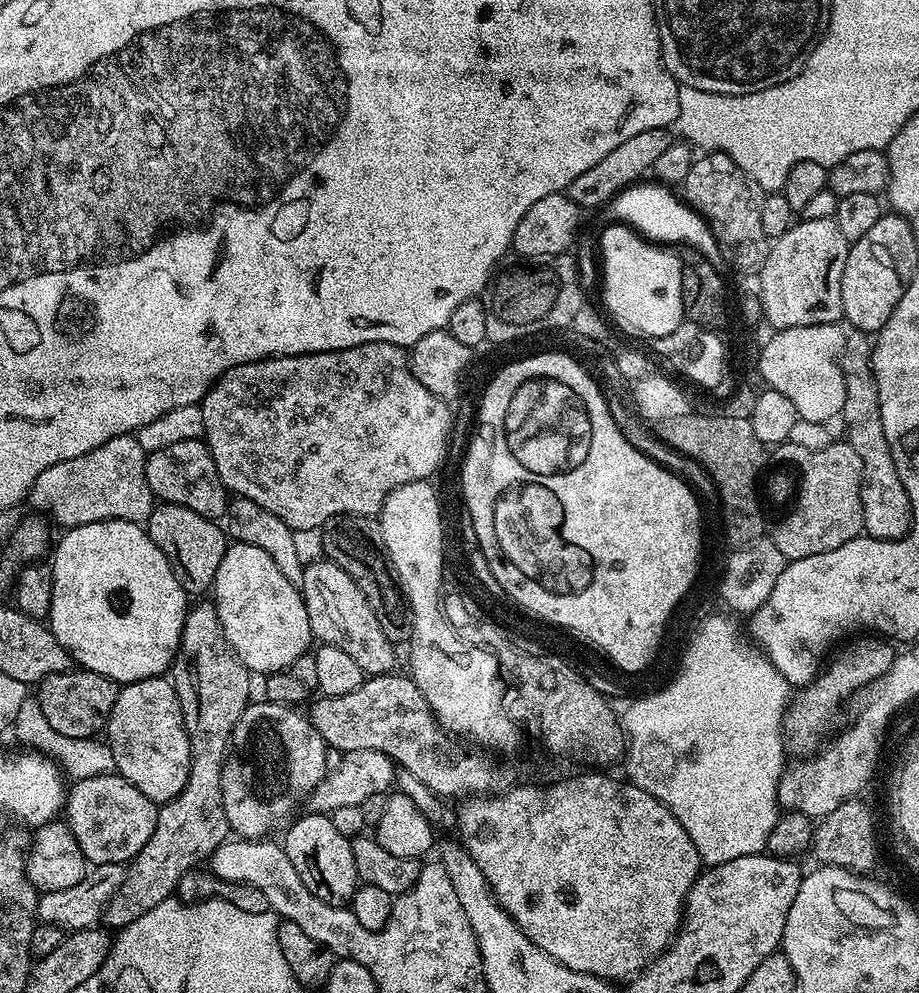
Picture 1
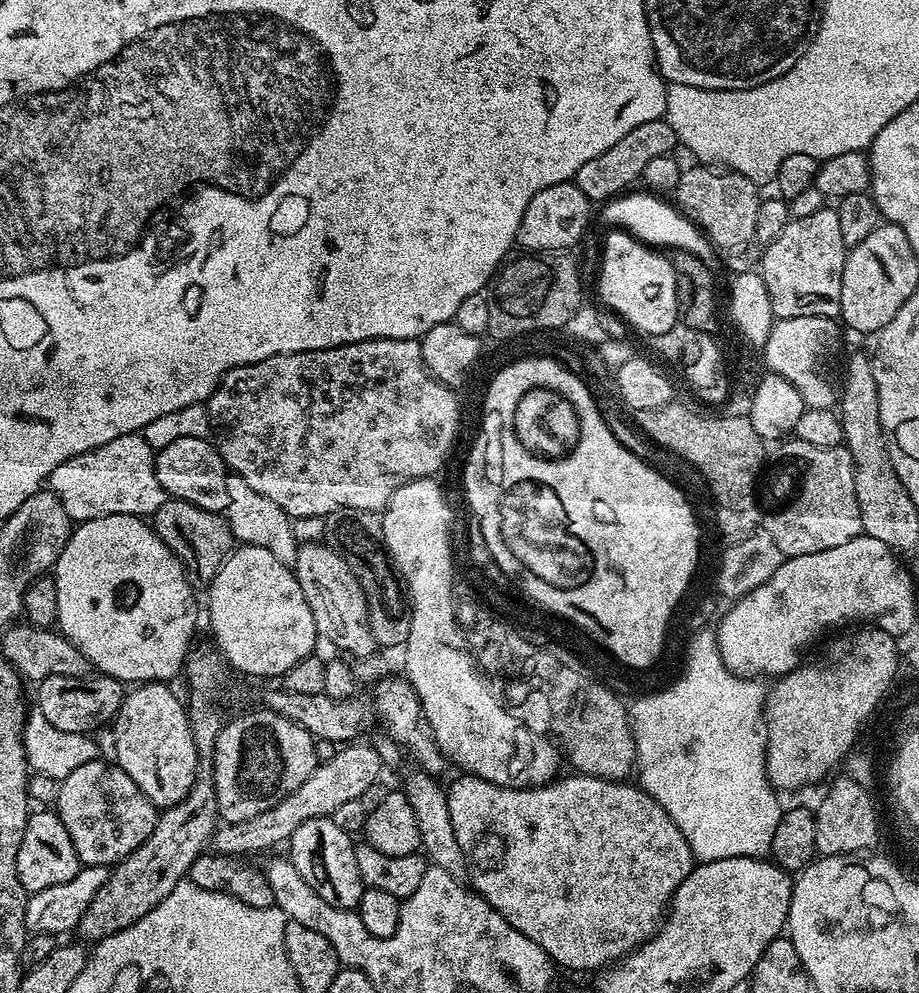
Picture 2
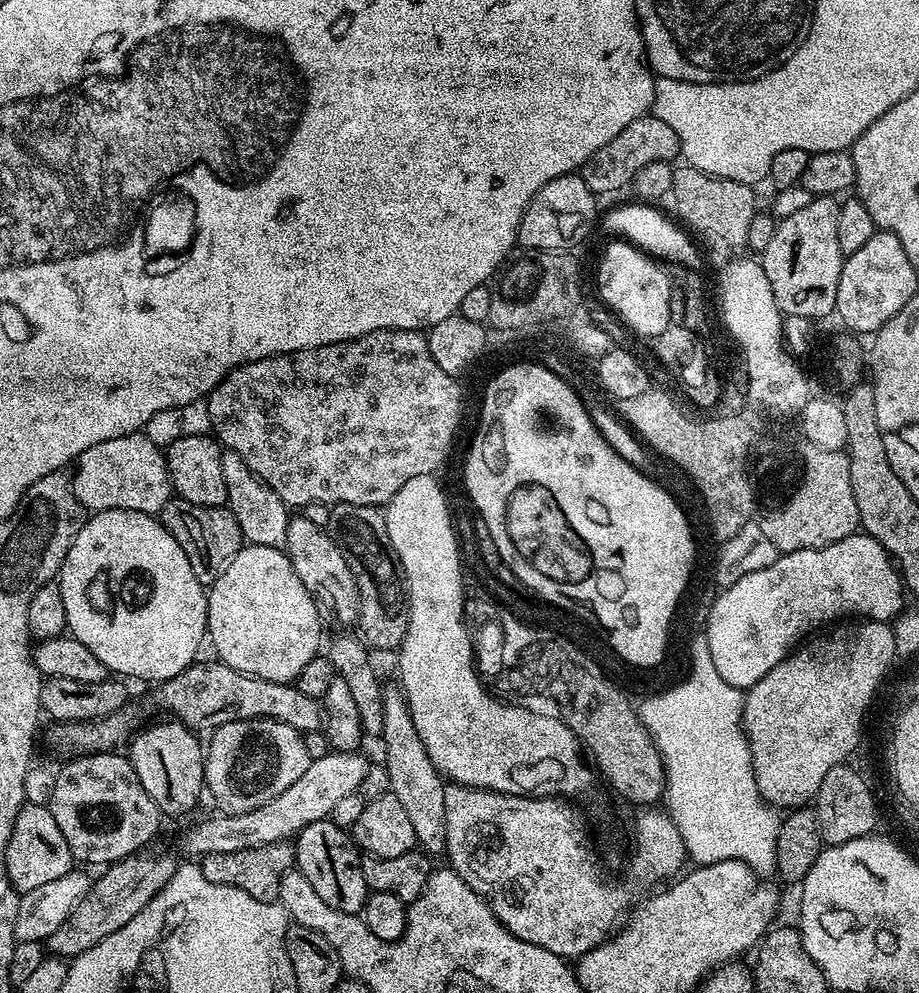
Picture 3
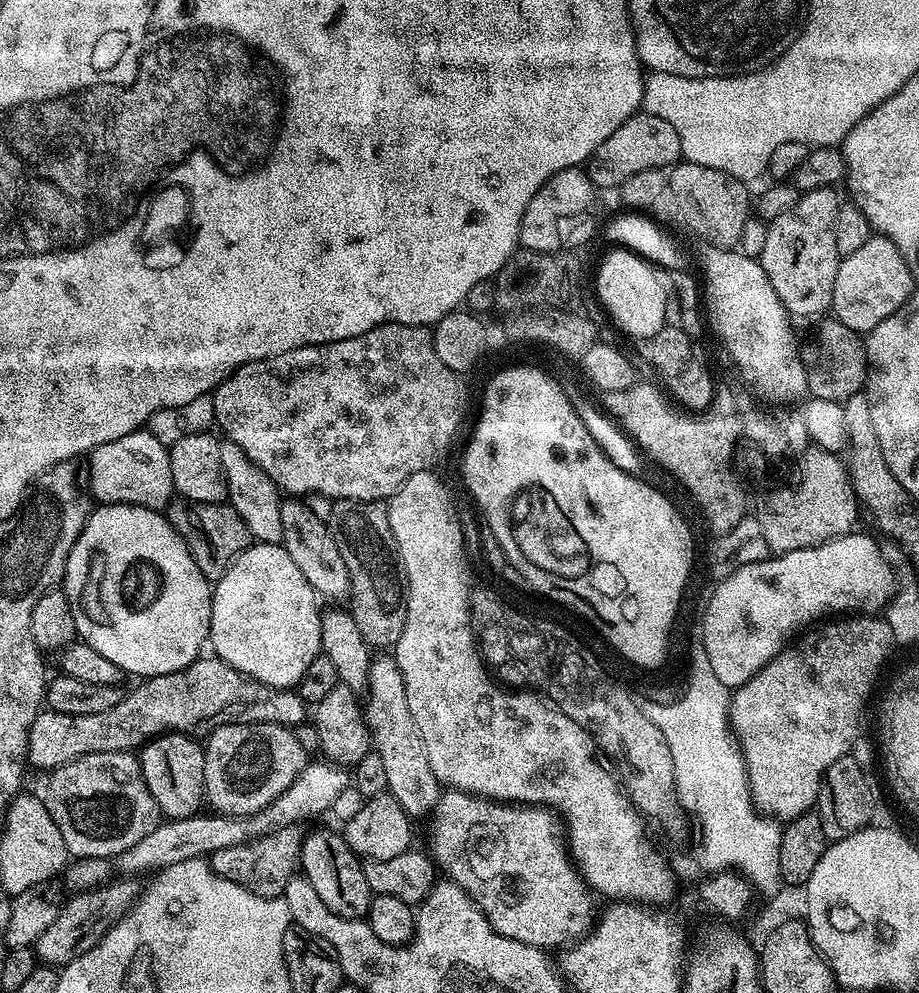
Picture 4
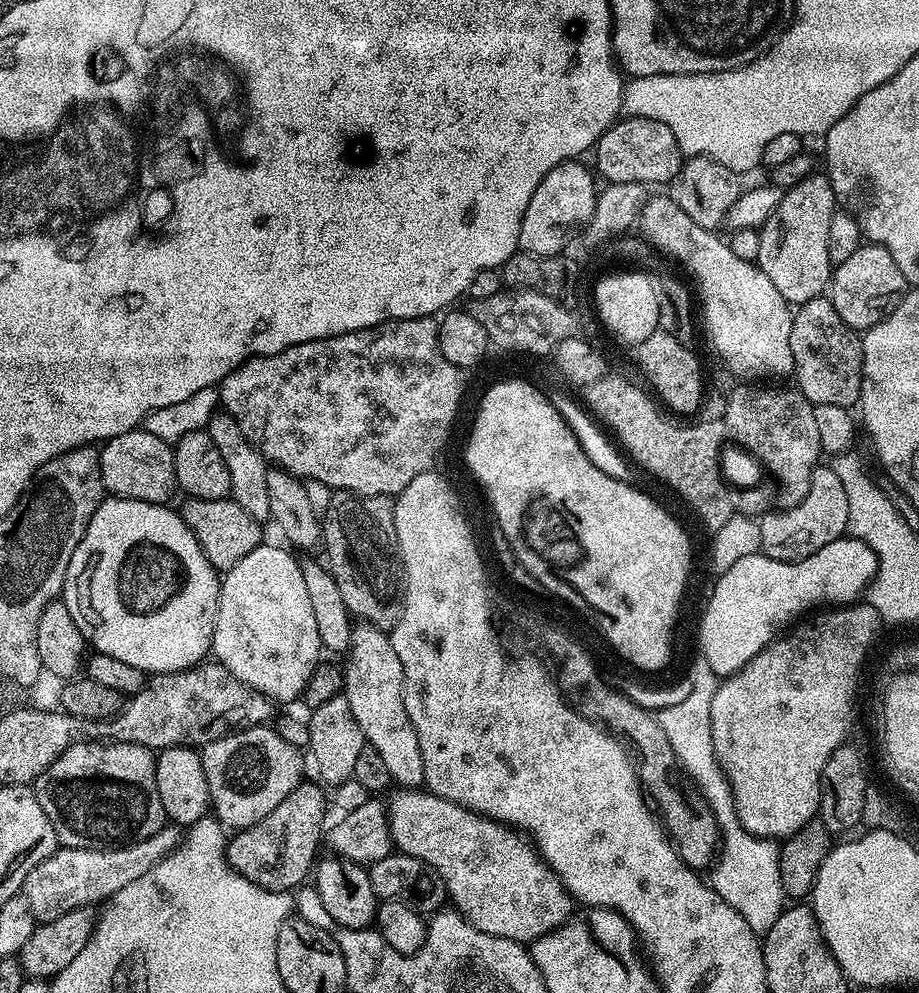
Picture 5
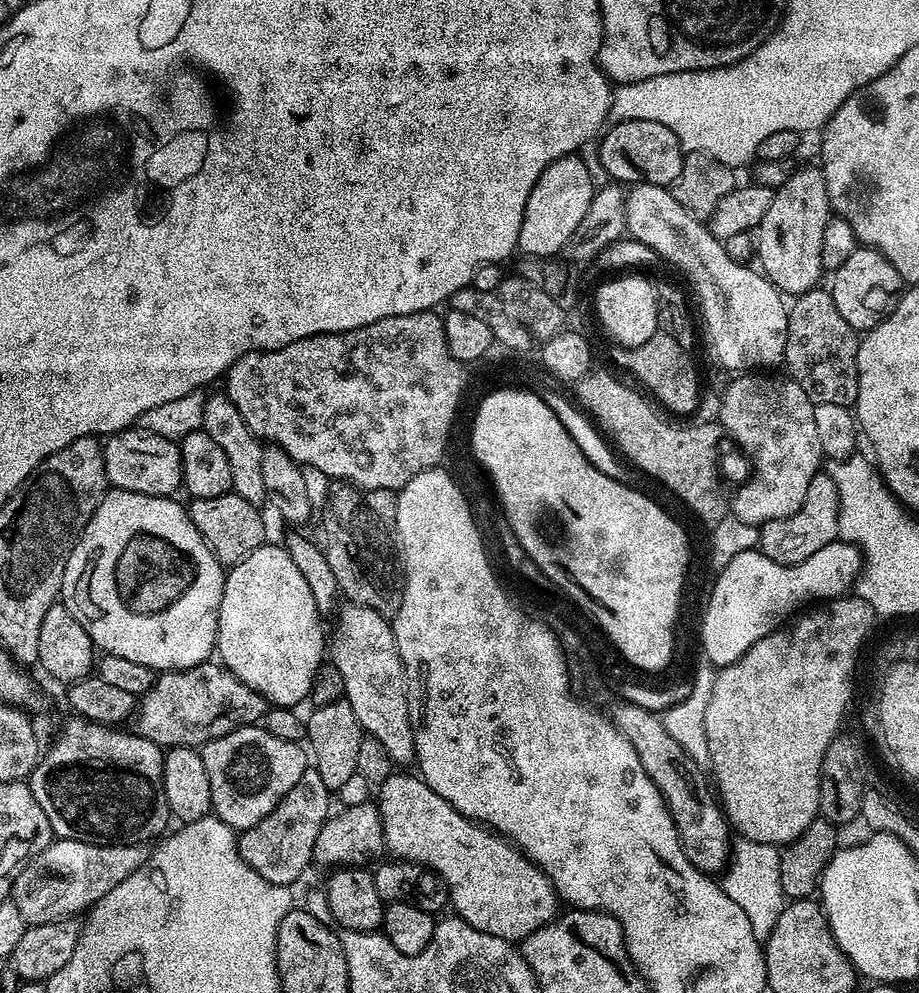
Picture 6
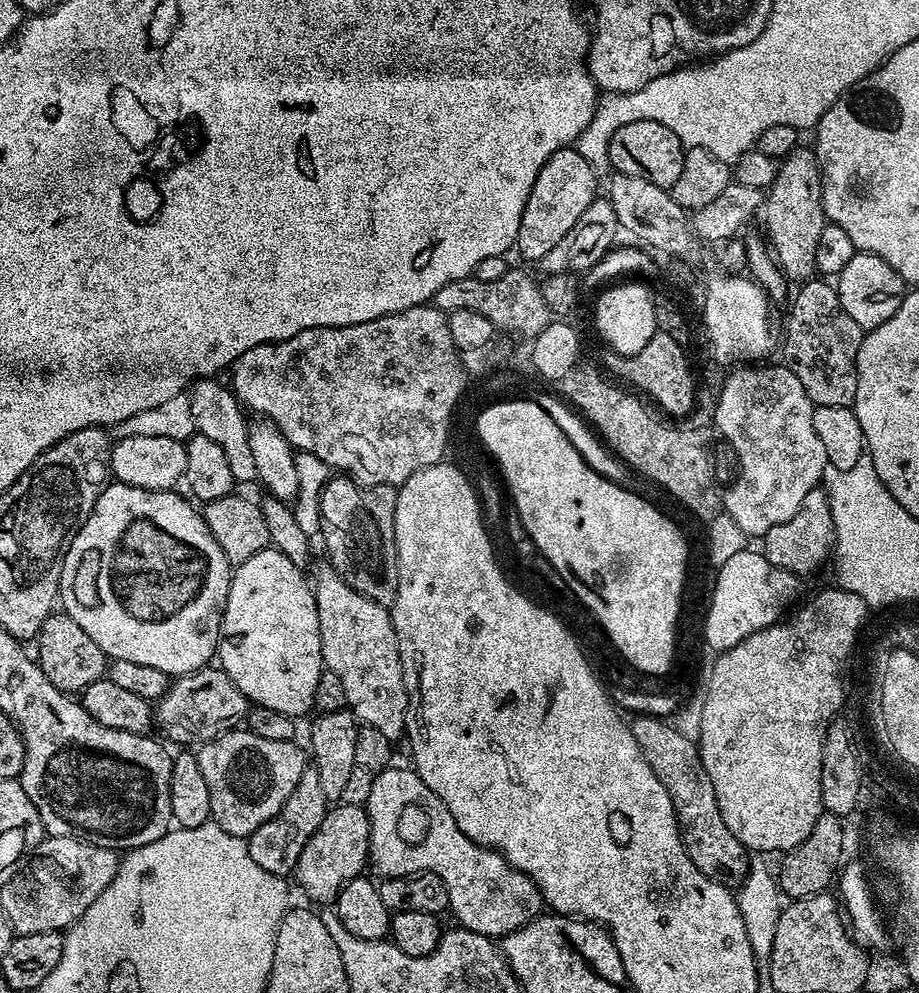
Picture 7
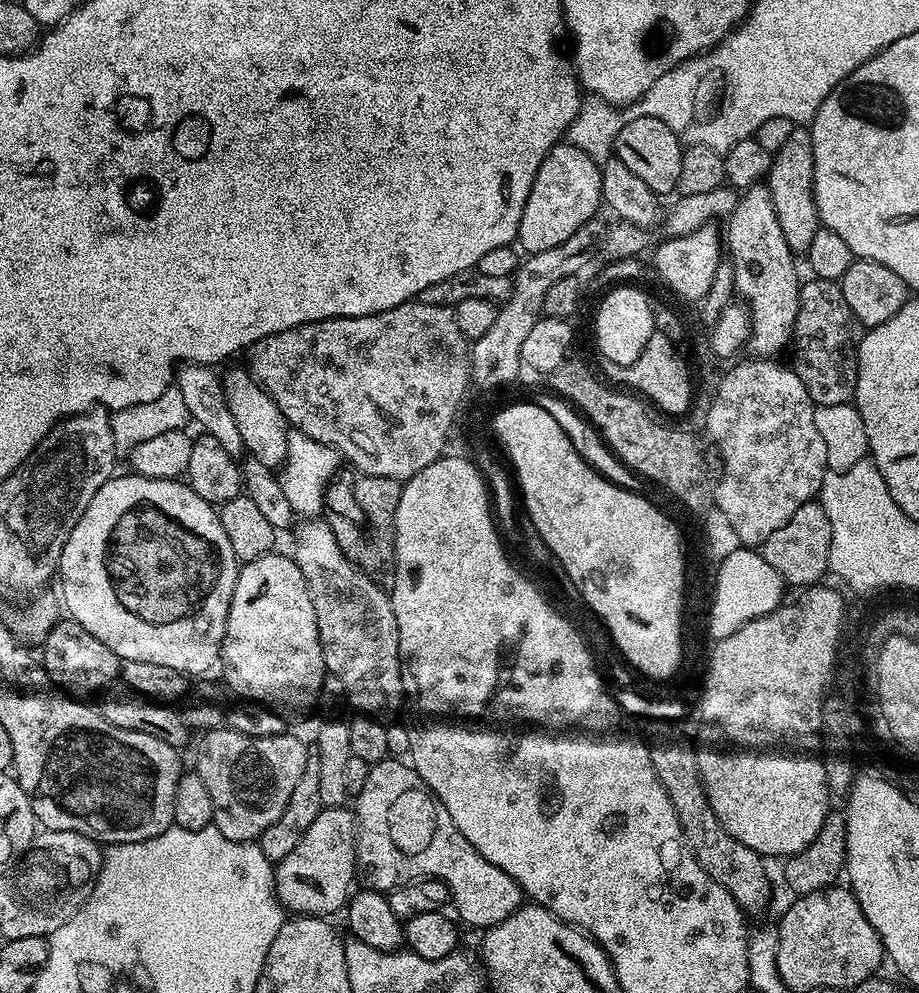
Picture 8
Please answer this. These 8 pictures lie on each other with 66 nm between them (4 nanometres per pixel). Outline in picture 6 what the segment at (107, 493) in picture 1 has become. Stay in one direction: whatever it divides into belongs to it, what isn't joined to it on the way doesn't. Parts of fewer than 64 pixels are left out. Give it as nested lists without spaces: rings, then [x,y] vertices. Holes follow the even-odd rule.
[[[125,430],[107,437],[103,445],[104,469],[112,488],[151,496],[172,496],[175,488],[181,487],[182,458],[177,441],[167,440],[153,432]]]

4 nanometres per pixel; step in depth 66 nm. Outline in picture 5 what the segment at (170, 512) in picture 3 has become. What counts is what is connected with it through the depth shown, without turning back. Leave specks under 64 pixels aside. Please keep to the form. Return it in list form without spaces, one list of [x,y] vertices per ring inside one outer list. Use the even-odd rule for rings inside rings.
[[[188,498],[183,502],[184,505],[179,505],[179,514],[194,538],[198,540],[202,554],[206,556],[217,573],[229,572],[238,562],[242,562],[242,558],[246,558],[246,554],[250,554],[250,550],[259,548],[265,539],[264,532],[260,529],[263,528],[261,523],[250,518],[250,514],[246,514],[246,510],[242,510],[242,506],[238,506],[236,500],[231,498],[222,500]]]

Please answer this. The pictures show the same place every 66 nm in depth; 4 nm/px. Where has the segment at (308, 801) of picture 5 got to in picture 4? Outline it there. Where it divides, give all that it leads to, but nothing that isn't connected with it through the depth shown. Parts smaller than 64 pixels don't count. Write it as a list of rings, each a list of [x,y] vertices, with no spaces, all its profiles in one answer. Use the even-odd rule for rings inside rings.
[[[296,826],[275,828],[264,836],[255,836],[252,840],[236,846],[226,846],[212,853],[212,869],[222,878],[242,886],[259,896],[283,897],[286,886],[297,875],[300,868],[300,851],[304,845],[305,833]]]

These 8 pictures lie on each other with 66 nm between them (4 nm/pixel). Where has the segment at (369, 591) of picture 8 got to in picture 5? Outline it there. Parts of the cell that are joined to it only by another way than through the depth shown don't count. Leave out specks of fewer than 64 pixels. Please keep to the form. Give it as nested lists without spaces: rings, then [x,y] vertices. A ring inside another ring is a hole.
[[[361,623],[353,627],[351,656],[352,665],[343,669],[344,691],[342,695],[350,702],[350,710],[354,710],[354,722],[358,722],[366,744],[376,750],[379,757],[382,758],[389,770],[391,783],[404,790],[419,789],[424,784],[422,746],[418,746],[418,734],[410,722],[410,714],[406,714],[402,662],[398,662],[398,654],[394,654],[391,635],[387,631],[373,628],[370,624]]]

